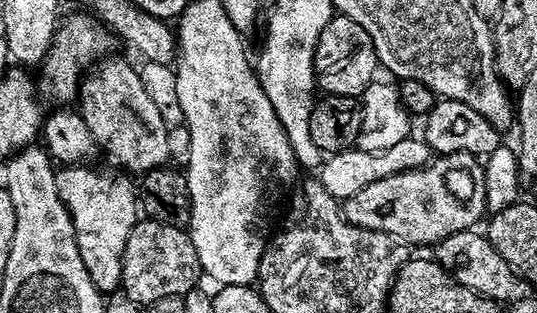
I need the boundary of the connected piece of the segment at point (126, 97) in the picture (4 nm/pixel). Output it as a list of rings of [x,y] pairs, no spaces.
[[[108,58],[90,78],[88,75],[80,83],[79,113],[98,147],[104,152],[106,150],[121,165],[118,167],[122,171],[140,176],[170,161],[167,148],[170,127],[165,125],[163,116],[159,116],[151,96],[147,96],[138,67],[121,58]]]

